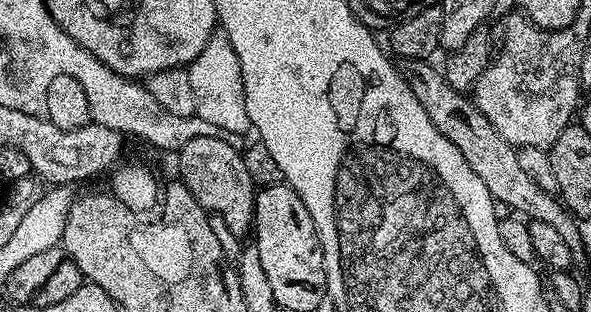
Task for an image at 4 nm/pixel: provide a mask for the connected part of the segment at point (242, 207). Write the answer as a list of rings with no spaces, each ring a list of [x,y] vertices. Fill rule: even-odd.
[[[217,136],[194,137],[177,152],[177,158],[179,158],[178,178],[189,189],[189,193],[193,193],[193,197],[202,205],[204,211],[208,213],[216,211],[223,218],[229,234],[250,236],[255,225],[257,184],[253,181],[253,177],[249,177],[249,169],[245,169],[243,152],[233,148],[224,140],[219,140]]]

